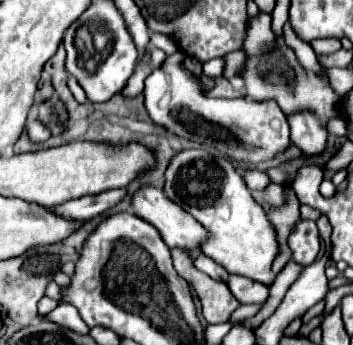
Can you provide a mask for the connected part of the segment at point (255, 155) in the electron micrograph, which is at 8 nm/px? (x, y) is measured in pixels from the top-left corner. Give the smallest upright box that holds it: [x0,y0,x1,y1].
[144,51,290,163]

